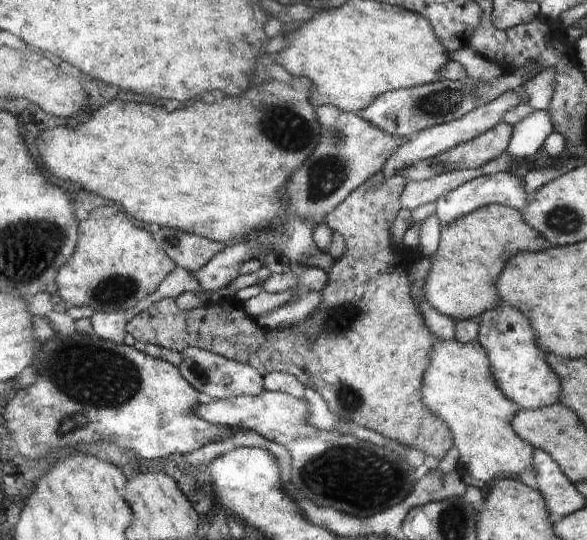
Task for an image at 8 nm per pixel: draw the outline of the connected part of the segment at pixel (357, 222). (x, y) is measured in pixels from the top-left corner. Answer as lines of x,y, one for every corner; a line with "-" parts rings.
395,174
391,176
385,183
377,184
373,178
366,181
365,184
361,184
356,190
350,193
337,208
330,211
329,215
325,217
325,222
329,227
335,232
339,233
341,237
346,241
346,252
336,260
332,270
328,273
327,285
322,289
322,300
318,307
318,310
302,324
297,326
291,326
288,328
281,329
269,329
259,325
254,318
246,312
246,309
241,303
231,300
223,299
220,303
207,304
206,306
200,306
192,310
176,309
173,298
163,298
159,303
156,303
151,309
143,312
140,316
137,316
128,325
128,332
131,334
131,339
139,345
144,345
147,343
157,344
167,349
182,352
187,348
201,348
204,350
212,351
213,353
222,355
224,358
235,360
252,368
255,368
261,375
268,374
274,371
287,372
295,374
295,377
302,381
304,387
310,387
320,393
327,402
328,408
333,411
333,413
339,413
343,416
343,419
352,419
353,422
359,424
360,426
366,427
367,429
376,431
385,437
391,438
392,440
398,441
399,443
404,443
405,445
416,447
426,453
427,456
436,457
440,460
454,445
454,437
452,436
452,431
450,427
446,424
446,421
437,414
434,414
428,405
423,401
422,397
422,385
424,383
424,374
428,369
428,366
432,360
432,354
434,353
434,348
438,345
437,336
426,326
424,317
420,315
420,309
417,304
413,301
410,294
410,277
408,276
408,269
413,263
413,259
421,257
422,254
417,249
411,249
408,245
402,242
398,244
394,242
391,238
391,226
397,211
401,209
400,197
409,183
406,177
401,174

